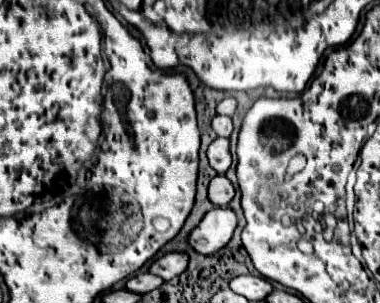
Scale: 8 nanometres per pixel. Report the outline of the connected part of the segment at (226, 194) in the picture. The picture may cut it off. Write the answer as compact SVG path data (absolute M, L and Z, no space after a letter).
M216 175L210 185L208 185L208 199L216 205L216 207L224 207L228 205L228 201L234 197L234 187L232 183L224 177L224 175Z

